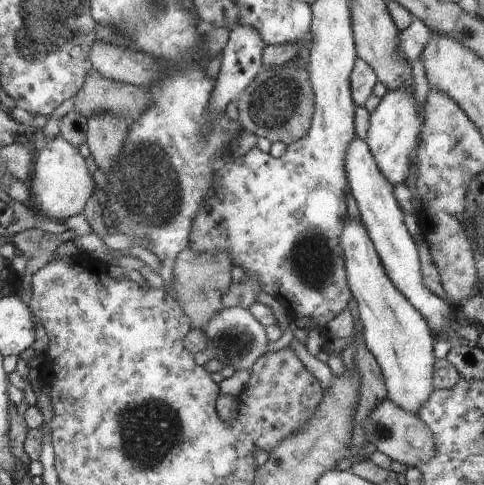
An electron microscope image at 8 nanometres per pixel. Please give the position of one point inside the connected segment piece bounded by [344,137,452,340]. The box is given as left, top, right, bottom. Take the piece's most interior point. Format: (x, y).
(381, 215)

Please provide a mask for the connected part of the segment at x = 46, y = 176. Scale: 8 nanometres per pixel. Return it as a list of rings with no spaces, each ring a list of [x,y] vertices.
[[[60,134],[35,152],[32,162],[32,176],[30,182],[30,208],[48,220],[57,220],[63,226],[68,218],[78,216],[84,212],[86,202],[92,198],[94,180],[86,168],[84,158],[80,156],[78,148],[66,142]]]

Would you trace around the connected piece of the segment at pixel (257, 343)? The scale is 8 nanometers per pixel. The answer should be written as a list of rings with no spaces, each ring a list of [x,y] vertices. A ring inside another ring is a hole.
[[[242,306],[223,308],[203,328],[208,338],[206,354],[222,362],[224,366],[232,366],[235,371],[250,370],[258,358],[266,352],[269,341],[266,339],[264,328],[265,326],[262,326],[247,308],[242,308]]]

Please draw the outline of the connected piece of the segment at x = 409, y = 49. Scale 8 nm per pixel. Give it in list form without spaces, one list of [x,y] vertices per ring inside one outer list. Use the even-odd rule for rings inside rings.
[[[413,17],[410,26],[406,30],[399,30],[398,34],[400,34],[398,36],[398,44],[400,44],[398,52],[404,58],[404,62],[408,62],[408,66],[412,67],[422,54],[422,50],[426,48],[426,44],[430,42],[432,32],[422,20]]]

